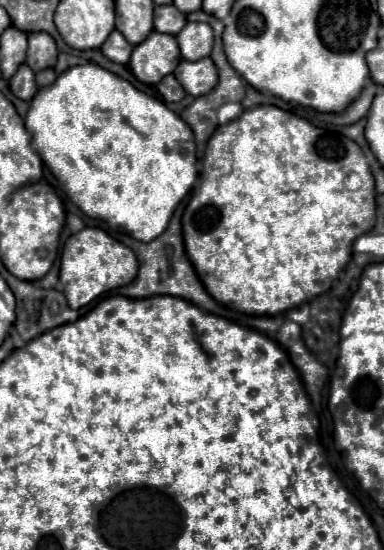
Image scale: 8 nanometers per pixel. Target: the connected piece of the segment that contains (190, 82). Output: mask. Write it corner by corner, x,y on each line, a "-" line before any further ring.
210,57
198,59
198,61
186,61
182,59
180,65
174,71
176,79
182,83
186,93
198,97
212,91
218,83
218,71

